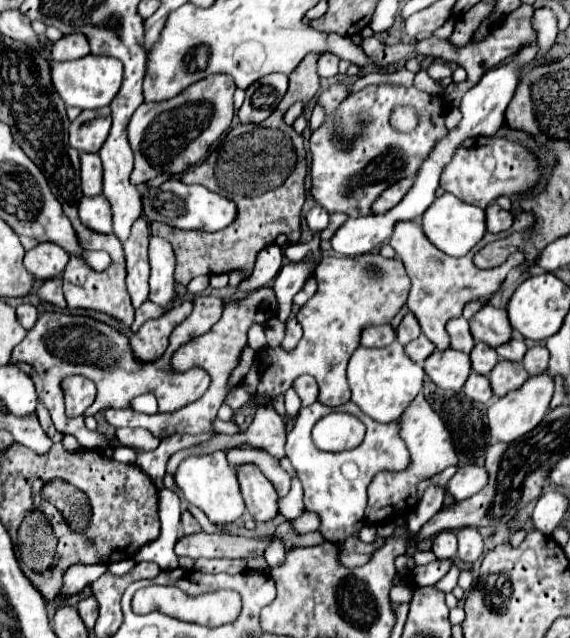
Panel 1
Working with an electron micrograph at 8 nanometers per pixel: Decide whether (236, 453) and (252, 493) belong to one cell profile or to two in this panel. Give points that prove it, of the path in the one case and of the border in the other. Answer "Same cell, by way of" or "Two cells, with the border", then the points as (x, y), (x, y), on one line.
Two cells, with the border (239, 463), (257, 466), (273, 483), (280, 497)

